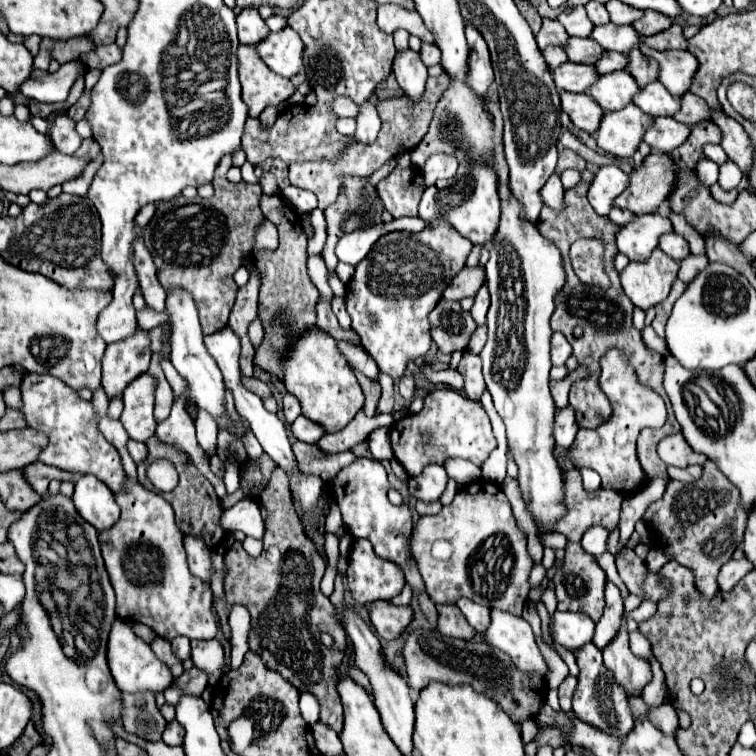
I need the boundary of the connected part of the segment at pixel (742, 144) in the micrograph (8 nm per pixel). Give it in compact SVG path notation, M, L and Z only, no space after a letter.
M710 108L712 116L710 120L722 130L722 142L720 146L724 148L724 152L736 160L736 164L740 166L740 170L746 174L748 166L752 164L752 144L744 132L744 128L730 116L726 116L722 110L718 108Z

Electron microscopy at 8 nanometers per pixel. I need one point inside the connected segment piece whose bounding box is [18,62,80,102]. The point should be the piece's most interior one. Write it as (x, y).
(51, 87)

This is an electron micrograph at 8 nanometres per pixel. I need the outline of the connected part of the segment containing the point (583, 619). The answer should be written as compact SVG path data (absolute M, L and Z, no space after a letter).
M554 612L550 630L552 630L552 638L558 646L562 646L570 652L576 652L592 640L594 622L586 614Z

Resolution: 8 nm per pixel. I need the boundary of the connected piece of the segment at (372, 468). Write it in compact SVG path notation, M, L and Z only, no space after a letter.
M358 458L352 466L344 468L342 472L338 472L338 476L332 480L330 484L330 492L334 494L340 510L342 510L342 518L346 528L350 530L350 534L354 538L366 538L372 542L376 556L380 556L382 560L390 560L394 562L406 578L406 584L412 590L418 590L418 604L422 614L426 616L426 620L436 626L438 624L438 612L434 602L430 600L430 596L426 594L424 582L416 570L414 560L410 558L408 552L408 536L412 532L412 512L406 504L402 506L394 506L390 504L386 492L388 492L390 484L386 478L386 470L378 460L372 458Z

